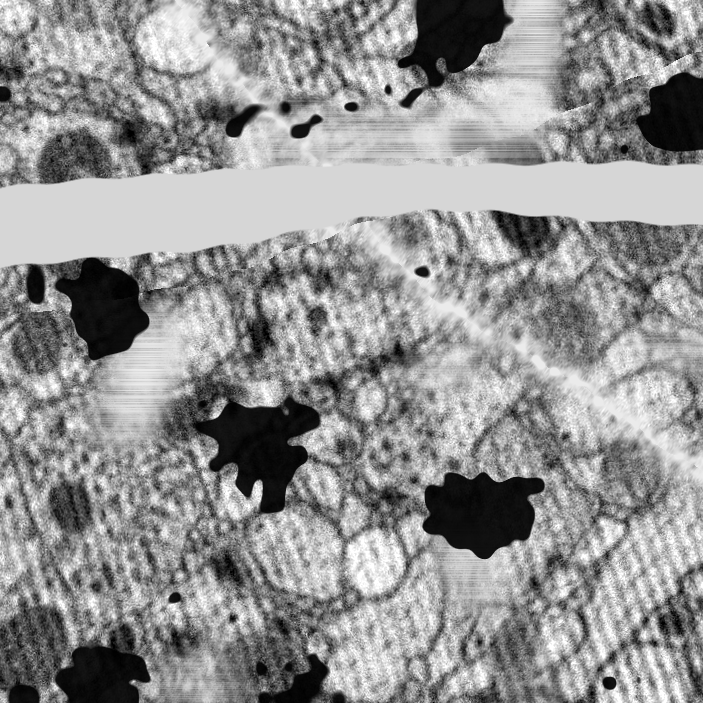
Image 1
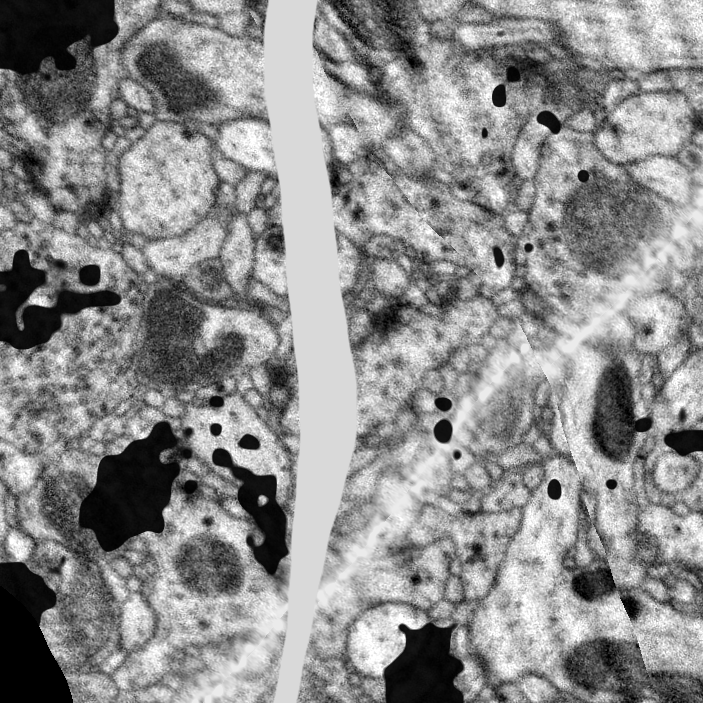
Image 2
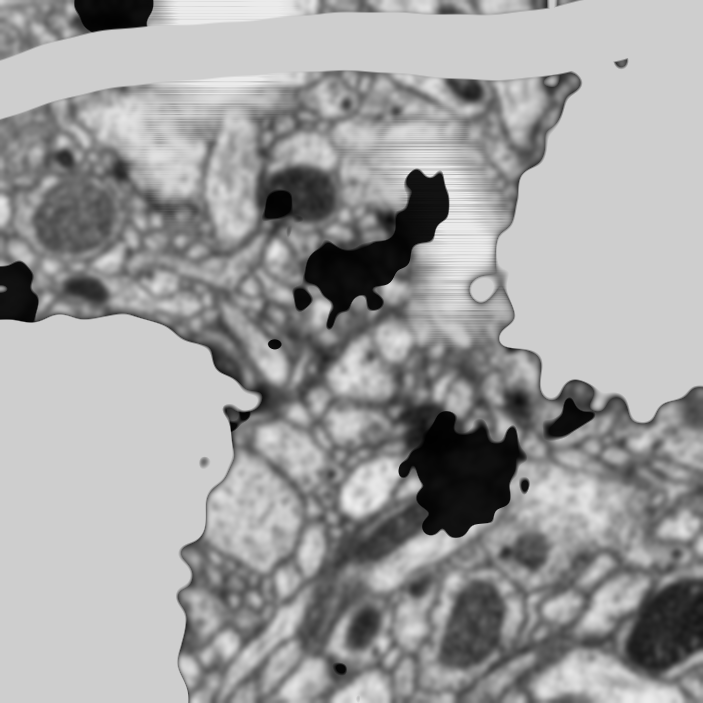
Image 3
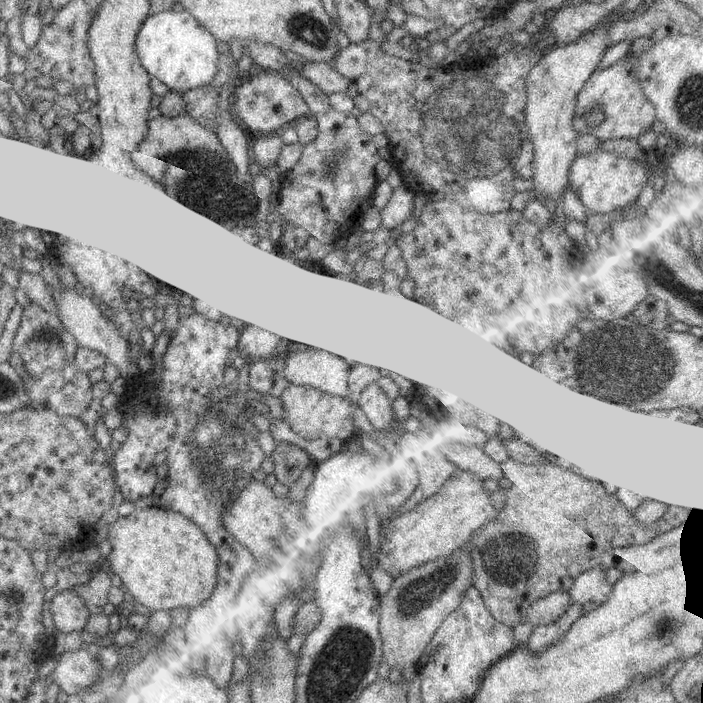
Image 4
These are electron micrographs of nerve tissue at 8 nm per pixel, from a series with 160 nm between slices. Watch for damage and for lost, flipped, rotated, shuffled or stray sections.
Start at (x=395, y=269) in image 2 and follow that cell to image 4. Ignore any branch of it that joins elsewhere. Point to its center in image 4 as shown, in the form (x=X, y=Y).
(x=319, y=368)

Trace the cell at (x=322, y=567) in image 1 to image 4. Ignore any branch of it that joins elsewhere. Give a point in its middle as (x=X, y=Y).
(x=164, y=561)

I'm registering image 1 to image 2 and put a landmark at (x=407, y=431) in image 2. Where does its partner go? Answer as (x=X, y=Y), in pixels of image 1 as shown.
(x=301, y=268)

